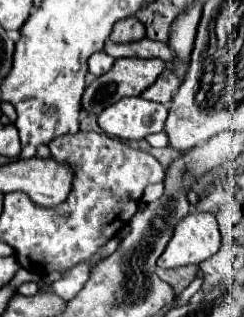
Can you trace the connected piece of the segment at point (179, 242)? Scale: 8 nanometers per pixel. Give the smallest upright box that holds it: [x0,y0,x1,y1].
[157,211,221,269]

